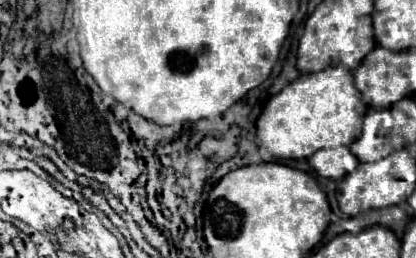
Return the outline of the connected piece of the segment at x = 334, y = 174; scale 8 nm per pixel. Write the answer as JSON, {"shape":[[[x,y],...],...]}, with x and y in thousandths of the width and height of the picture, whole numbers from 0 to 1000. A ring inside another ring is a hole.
{"shape":[[[815,566],[815,574],[757,589],[743,612],[743,636],[767,682],[815,698],[815,690],[844,674],[858,651],[863,620],[844,597],[844,581],[834,566]]]}

